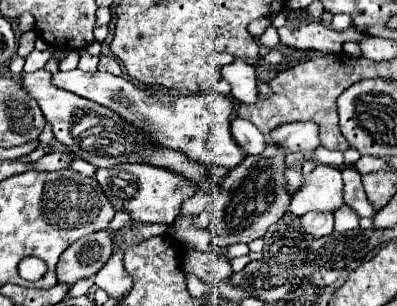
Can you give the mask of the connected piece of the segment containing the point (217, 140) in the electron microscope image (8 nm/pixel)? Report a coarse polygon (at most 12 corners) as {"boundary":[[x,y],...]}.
{"boundary":[[81,69],[52,83],[117,111],[191,161],[245,159],[221,93],[149,93]]}

